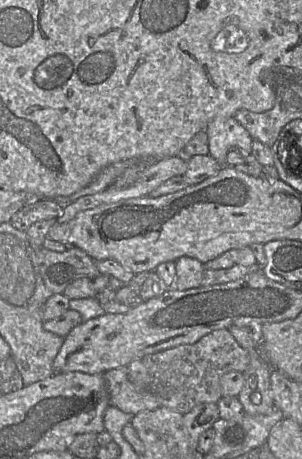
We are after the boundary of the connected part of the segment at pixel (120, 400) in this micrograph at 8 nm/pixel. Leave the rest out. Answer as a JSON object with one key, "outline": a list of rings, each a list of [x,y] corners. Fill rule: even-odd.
{"outline":[[[127,367],[111,369],[103,376],[110,397],[110,406],[132,415],[160,407],[160,402],[153,393],[138,389],[130,381]]]}

